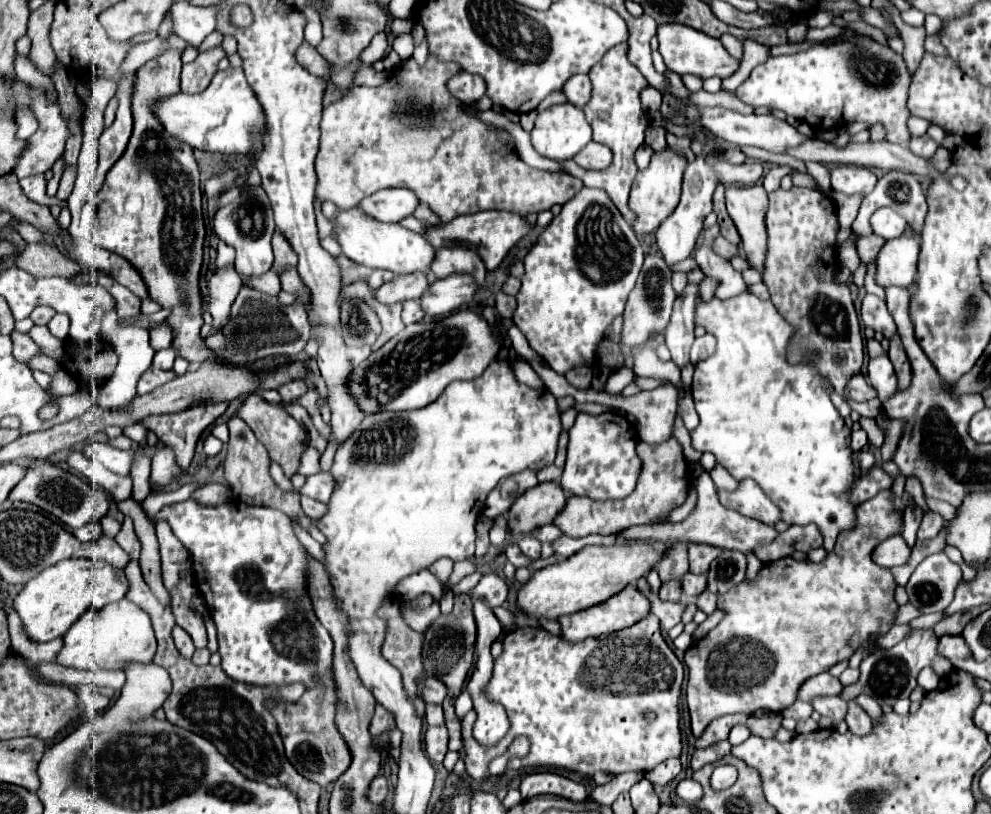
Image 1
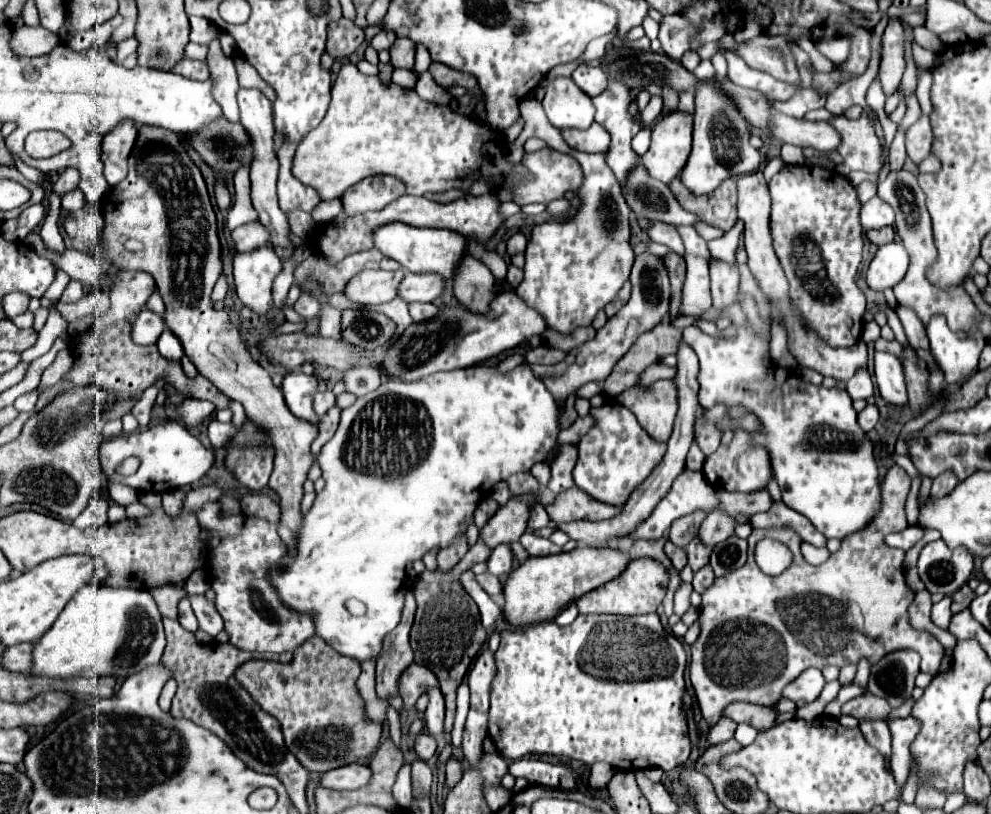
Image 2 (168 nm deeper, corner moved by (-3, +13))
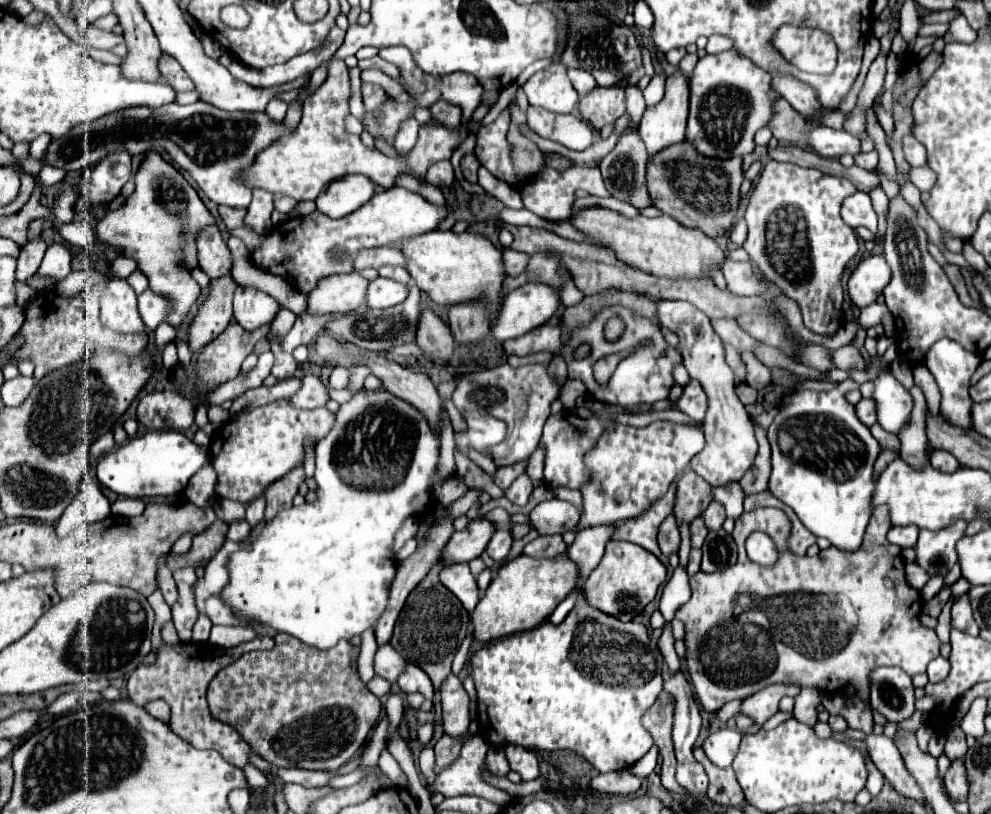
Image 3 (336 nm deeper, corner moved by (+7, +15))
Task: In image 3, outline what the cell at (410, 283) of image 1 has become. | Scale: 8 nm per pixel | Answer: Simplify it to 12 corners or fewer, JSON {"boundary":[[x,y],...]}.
{"boundary":[[357,271],[317,281],[309,315],[345,315],[365,303]]}

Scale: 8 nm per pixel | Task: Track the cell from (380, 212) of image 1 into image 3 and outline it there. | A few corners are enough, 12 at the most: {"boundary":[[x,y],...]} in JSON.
{"boundary":[[367,177],[333,181],[315,203],[337,219],[359,209],[375,193]]}

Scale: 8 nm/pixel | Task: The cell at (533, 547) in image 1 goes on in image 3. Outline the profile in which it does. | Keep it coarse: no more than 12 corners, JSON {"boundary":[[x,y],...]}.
{"boundary":[[521,473],[505,497],[511,503],[525,505],[533,491],[527,473]]}

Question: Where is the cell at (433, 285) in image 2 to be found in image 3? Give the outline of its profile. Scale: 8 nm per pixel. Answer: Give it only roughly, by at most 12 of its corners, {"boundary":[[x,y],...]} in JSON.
{"boundary":[[377,277],[367,287],[369,309],[405,301],[407,285]]}

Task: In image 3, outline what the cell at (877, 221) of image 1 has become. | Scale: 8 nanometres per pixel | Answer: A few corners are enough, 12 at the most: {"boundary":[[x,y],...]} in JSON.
{"boundary":[[853,193],[841,205],[851,227],[877,233],[877,213],[867,193]]}

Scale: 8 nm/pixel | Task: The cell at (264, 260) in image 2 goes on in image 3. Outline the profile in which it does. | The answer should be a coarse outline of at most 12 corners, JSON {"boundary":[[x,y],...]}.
{"boundary":[[255,287],[235,289],[233,317],[245,331],[269,325],[281,305]]}

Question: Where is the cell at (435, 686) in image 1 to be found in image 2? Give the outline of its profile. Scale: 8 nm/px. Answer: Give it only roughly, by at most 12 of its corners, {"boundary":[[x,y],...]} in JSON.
{"boundary":[[417,663],[401,675],[401,697],[411,707],[431,687],[433,671]]}

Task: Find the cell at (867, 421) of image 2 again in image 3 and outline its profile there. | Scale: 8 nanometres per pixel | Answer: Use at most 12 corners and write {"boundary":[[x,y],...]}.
{"boundary":[[861,399],[855,405],[867,427],[877,423],[877,403]]}

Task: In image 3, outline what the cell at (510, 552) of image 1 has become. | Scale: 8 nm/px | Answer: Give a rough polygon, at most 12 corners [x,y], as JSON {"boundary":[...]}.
{"boundary":[[561,535],[537,537],[523,549],[535,559],[567,553]]}

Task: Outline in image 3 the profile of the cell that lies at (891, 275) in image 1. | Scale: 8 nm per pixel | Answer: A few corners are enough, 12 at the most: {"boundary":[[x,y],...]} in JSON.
{"boundary":[[883,255],[857,265],[847,283],[849,299],[863,309],[891,279]]}

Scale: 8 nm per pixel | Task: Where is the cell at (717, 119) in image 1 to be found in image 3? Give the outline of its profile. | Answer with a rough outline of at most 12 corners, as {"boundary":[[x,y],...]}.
{"boundary":[[809,129],[815,153],[837,159],[857,155],[861,141],[843,129]]}

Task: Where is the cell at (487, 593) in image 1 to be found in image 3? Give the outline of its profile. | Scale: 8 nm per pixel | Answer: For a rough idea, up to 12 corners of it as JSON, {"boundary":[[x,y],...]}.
{"boundary":[[497,529],[487,545],[495,561],[503,561],[511,549],[509,529]]}

